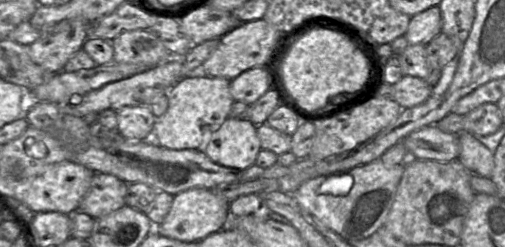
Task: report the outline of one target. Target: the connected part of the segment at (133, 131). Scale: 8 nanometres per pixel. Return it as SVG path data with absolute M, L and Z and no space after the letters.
M148 106L124 107L117 112L117 132L125 140L148 141L152 138L155 117Z

